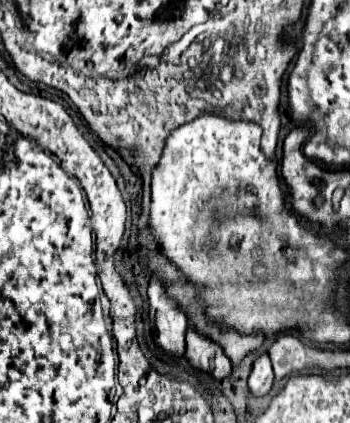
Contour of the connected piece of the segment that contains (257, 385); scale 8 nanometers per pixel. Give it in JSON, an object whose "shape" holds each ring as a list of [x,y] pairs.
{"shape":[[[262,354],[256,358],[252,374],[248,378],[248,390],[252,392],[252,396],[266,396],[272,388],[274,382],[274,372],[272,372],[272,364],[268,354]]]}

